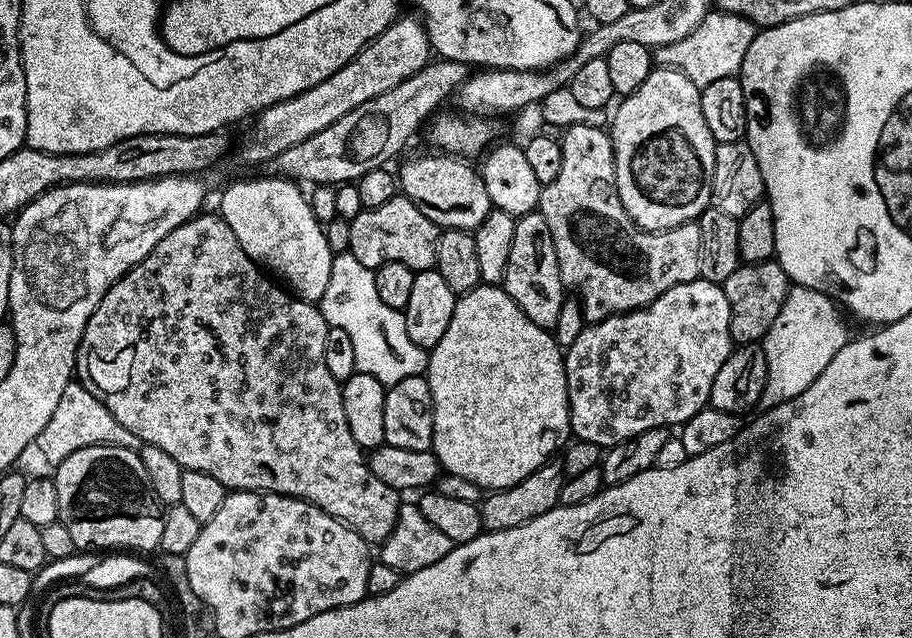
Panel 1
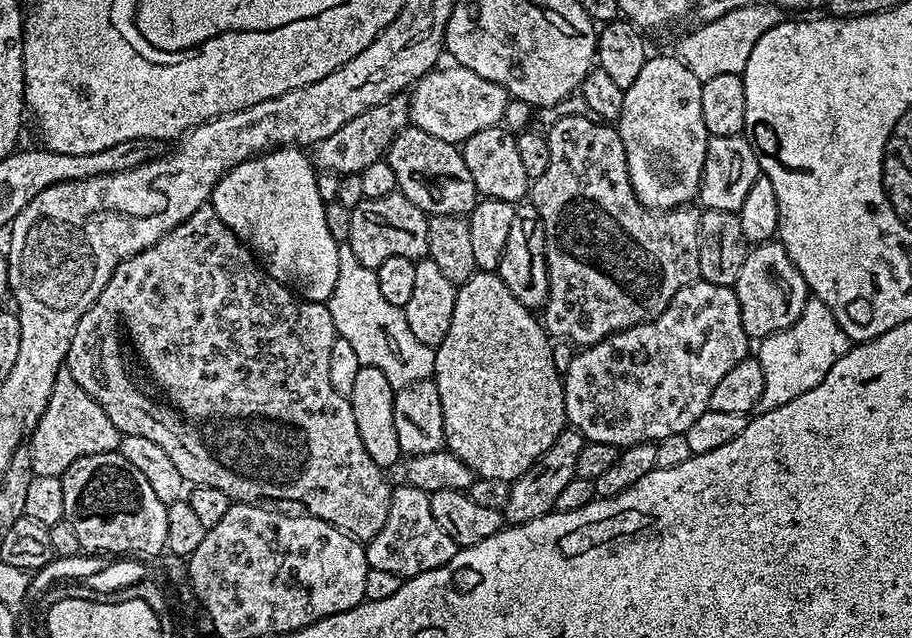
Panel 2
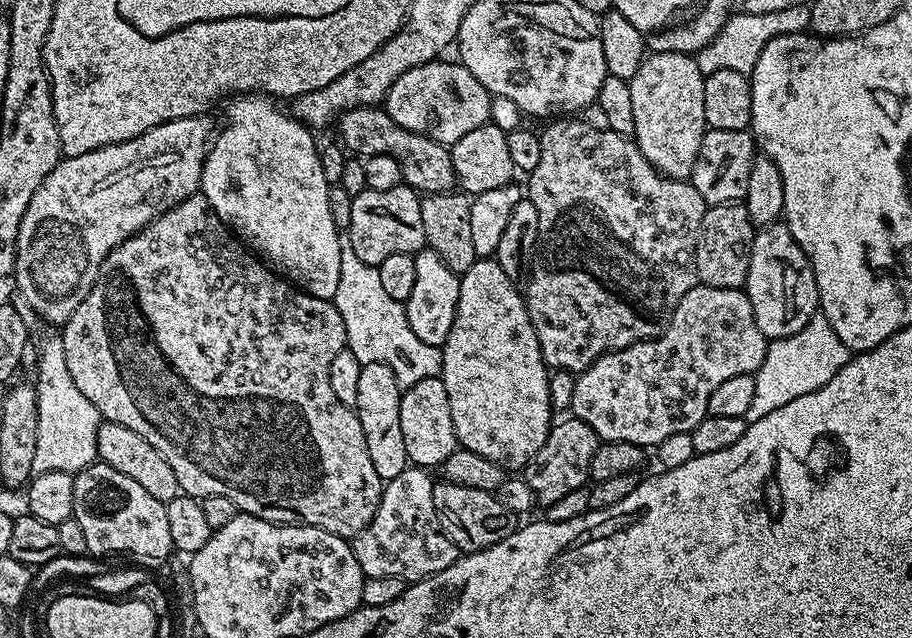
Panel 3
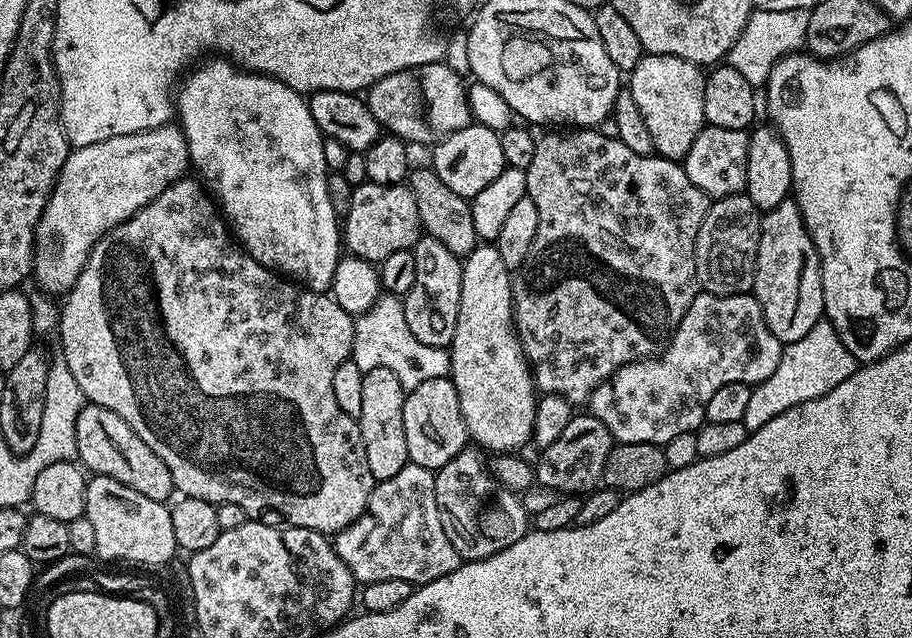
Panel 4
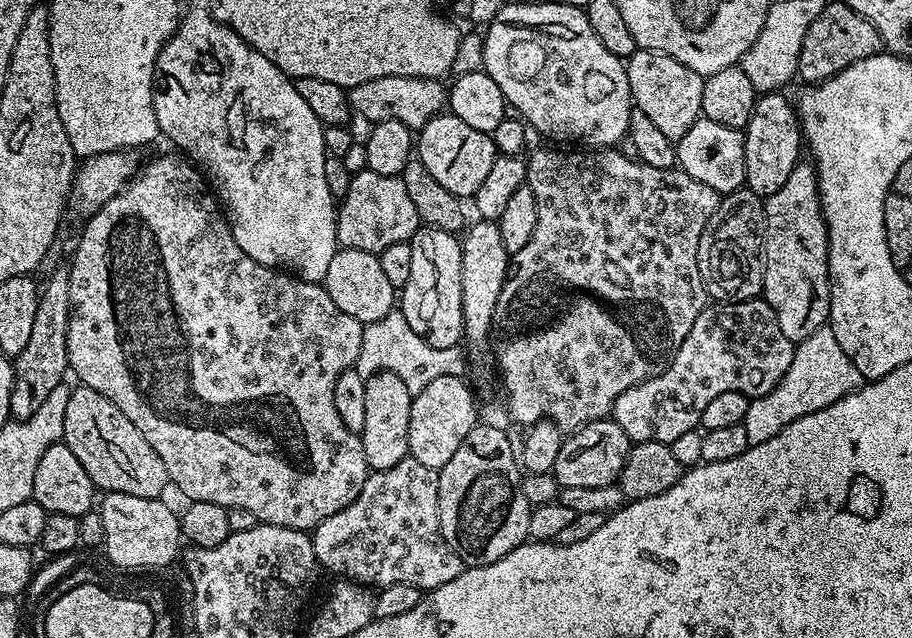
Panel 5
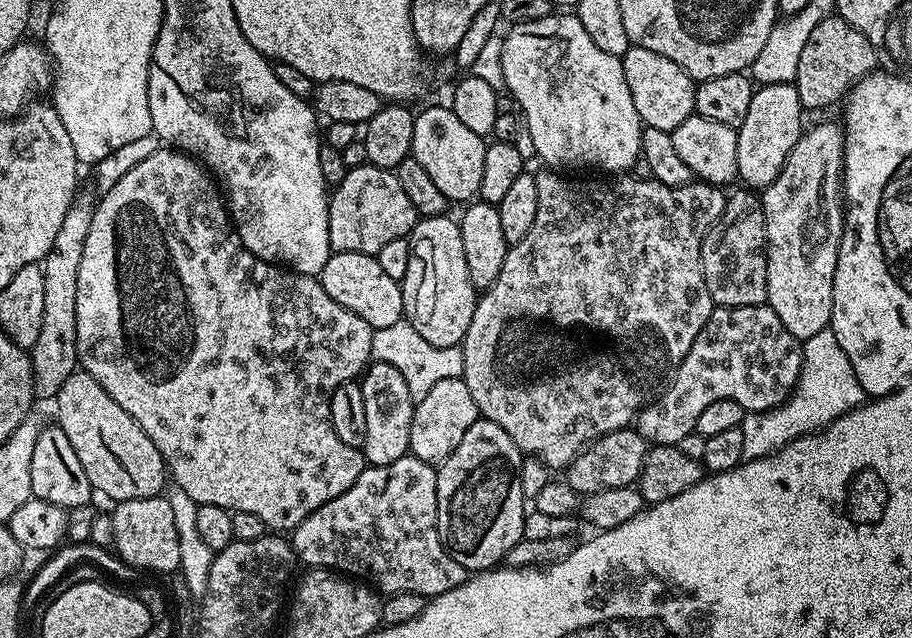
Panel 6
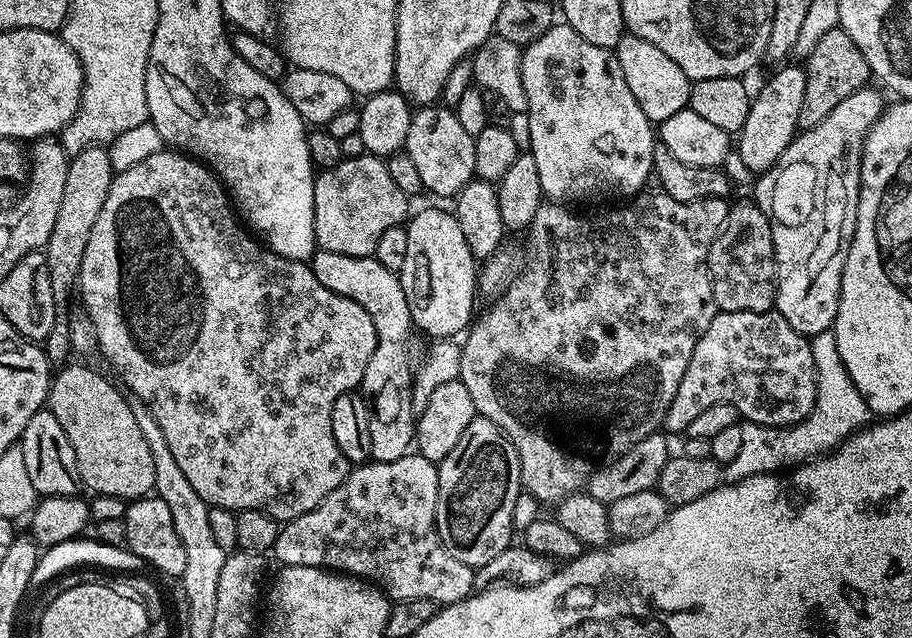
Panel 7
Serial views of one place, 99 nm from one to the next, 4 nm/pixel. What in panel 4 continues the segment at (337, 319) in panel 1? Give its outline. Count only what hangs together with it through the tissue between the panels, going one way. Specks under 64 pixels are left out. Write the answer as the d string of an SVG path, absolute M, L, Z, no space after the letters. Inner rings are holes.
M381 295L380 299L367 305L361 312L364 313L355 317L354 346L350 358L364 373L375 368L390 370L406 390L422 386L422 382L430 382L430 378L442 378L451 373L451 351L448 348L426 346L426 342L418 342L418 338L414 338L410 325L406 323L401 297Z

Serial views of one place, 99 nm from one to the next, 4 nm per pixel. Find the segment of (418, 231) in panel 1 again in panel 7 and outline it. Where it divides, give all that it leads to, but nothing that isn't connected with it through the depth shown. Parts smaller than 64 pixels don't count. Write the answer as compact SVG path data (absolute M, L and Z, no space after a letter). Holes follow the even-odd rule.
M365 154L358 158L344 159L336 168L325 168L314 182L314 234L317 249L346 254L347 256L372 256L382 234L391 228L399 228L409 219L409 197L398 190L394 178L390 178L387 163L381 157Z

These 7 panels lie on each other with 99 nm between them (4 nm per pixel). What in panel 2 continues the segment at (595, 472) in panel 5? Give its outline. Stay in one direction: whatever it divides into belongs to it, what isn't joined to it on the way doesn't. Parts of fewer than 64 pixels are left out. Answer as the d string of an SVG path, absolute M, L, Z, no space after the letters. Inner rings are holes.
M565 427L563 432L554 438L554 446L546 450L518 479L511 481L508 486L508 497L502 515L509 525L515 526L534 522L534 518L542 518L555 509L558 502L558 494L569 484L577 479L576 467L578 466L578 454L586 443L584 435L575 428Z

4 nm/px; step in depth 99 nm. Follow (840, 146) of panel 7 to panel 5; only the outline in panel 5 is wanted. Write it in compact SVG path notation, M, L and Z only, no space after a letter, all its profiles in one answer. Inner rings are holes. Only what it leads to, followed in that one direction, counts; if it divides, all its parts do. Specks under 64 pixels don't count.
M801 162L790 170L790 178L774 194L763 201L763 257L764 290L762 298L774 310L782 334L793 342L810 338L814 330L825 327L832 289L828 279L828 228L820 209L820 187L816 181L816 170L811 163Z

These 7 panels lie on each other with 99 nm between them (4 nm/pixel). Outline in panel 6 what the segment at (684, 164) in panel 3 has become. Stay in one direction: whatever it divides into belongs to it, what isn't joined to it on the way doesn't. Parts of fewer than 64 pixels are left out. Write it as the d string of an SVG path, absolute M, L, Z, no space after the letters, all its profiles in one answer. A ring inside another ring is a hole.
M635 46L628 47L622 59L626 86L630 86L630 98L634 98L634 110L638 110L641 125L673 132L686 122L686 118L693 116L696 111L696 84L685 74L682 66L670 62L670 58L662 58L662 54L654 54L654 50Z

